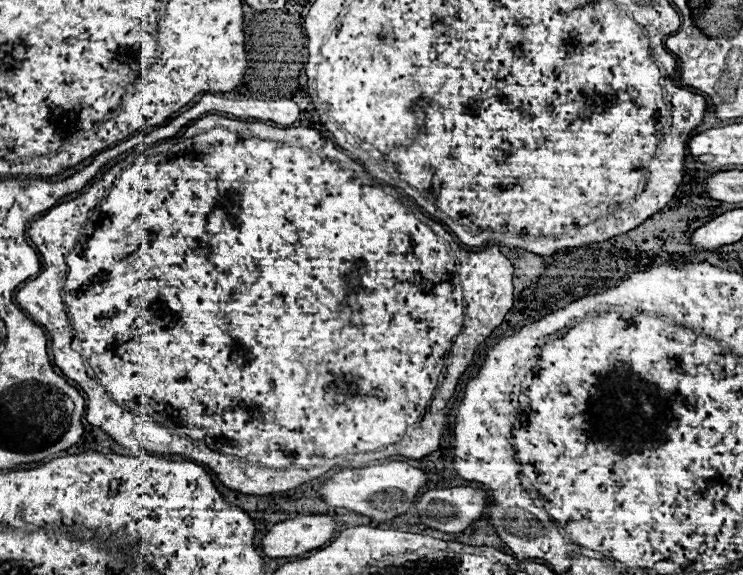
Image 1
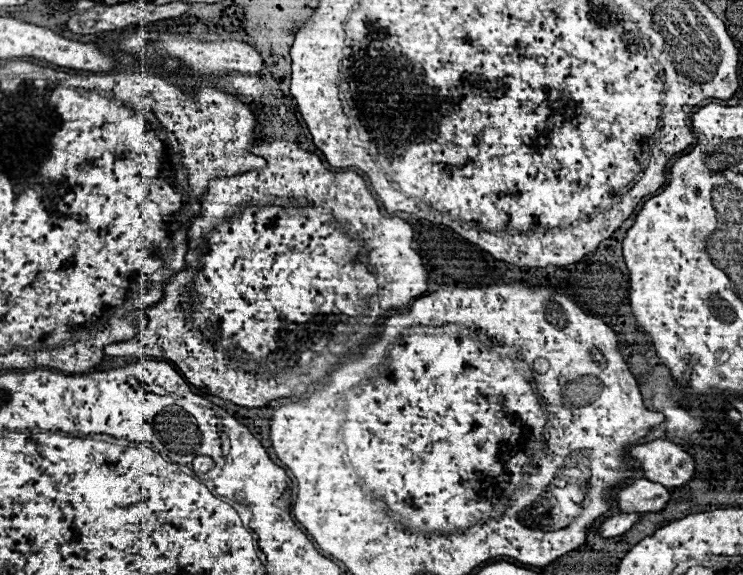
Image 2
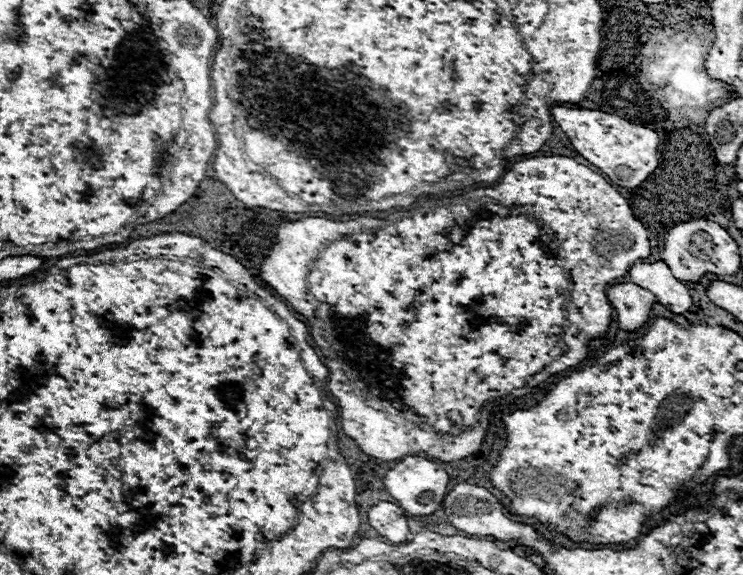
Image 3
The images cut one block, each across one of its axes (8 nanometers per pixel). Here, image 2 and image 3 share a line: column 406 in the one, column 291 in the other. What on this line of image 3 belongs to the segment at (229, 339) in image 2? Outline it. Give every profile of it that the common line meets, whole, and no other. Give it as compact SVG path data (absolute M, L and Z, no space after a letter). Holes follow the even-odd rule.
M538 156L538 158L520 160L520 162L514 164L514 168L510 168L500 178L500 192L492 187L482 187L468 191L465 196L468 196L468 199L487 197L500 201L500 204L490 202L488 208L482 206L480 212L474 210L474 214L464 212L464 208L468 208L468 206L448 206L448 208L438 206L436 208L436 206L414 204L410 210L406 210L406 214L398 214L398 216L390 216L390 218L357 216L348 221L340 221L325 217L306 217L304 220L286 222L286 224L278 226L276 244L272 246L272 250L268 252L268 256L264 258L264 264L262 264L264 282L268 282L278 292L278 296L286 298L288 304L296 312L300 312L306 318L306 322L310 322L308 326L310 326L312 340L320 348L324 364L330 370L328 390L338 402L340 422L342 422L344 434L350 436L352 440L356 440L356 444L360 448L364 448L362 444L378 444L378 450L364 450L364 452L374 456L374 458L386 460L386 462L398 460L406 454L428 454L436 460L452 462L452 460L460 460L464 456L470 456L470 454L478 452L486 434L448 436L448 432L458 430L462 426L472 426L476 422L476 414L480 412L480 408L486 400L492 400L496 396L506 396L514 388L538 386L548 376L576 366L580 360L584 360L588 340L592 336L604 336L604 332L610 324L612 306L606 300L608 284L616 278L626 276L626 272L638 260L644 260L644 258L650 256L648 230L642 226L642 222L638 222L634 218L632 208L628 206L628 200L624 196L620 196L620 192L616 192L600 174L592 172L590 168L578 164L576 160L572 160L568 156ZM506 206L522 206L522 208L526 208L526 216L530 216L530 218L522 216L518 210L512 210L512 208L506 208ZM536 220L542 226L548 226L556 234L556 238L560 240L558 244L562 246L564 252L560 252L558 244L548 236L548 232Z

